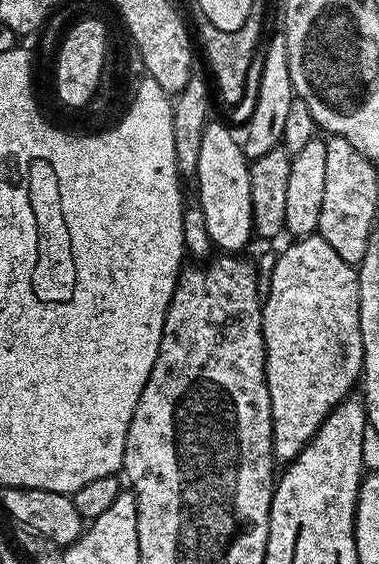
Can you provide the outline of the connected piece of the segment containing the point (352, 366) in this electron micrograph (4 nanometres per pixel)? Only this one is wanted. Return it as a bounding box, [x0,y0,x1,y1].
[261,234,363,462]

